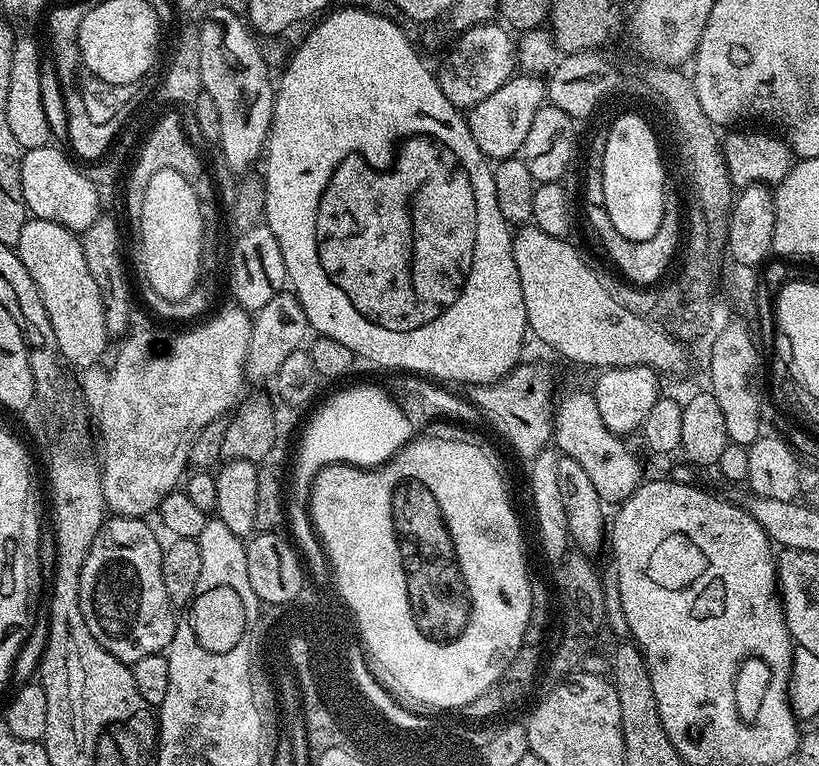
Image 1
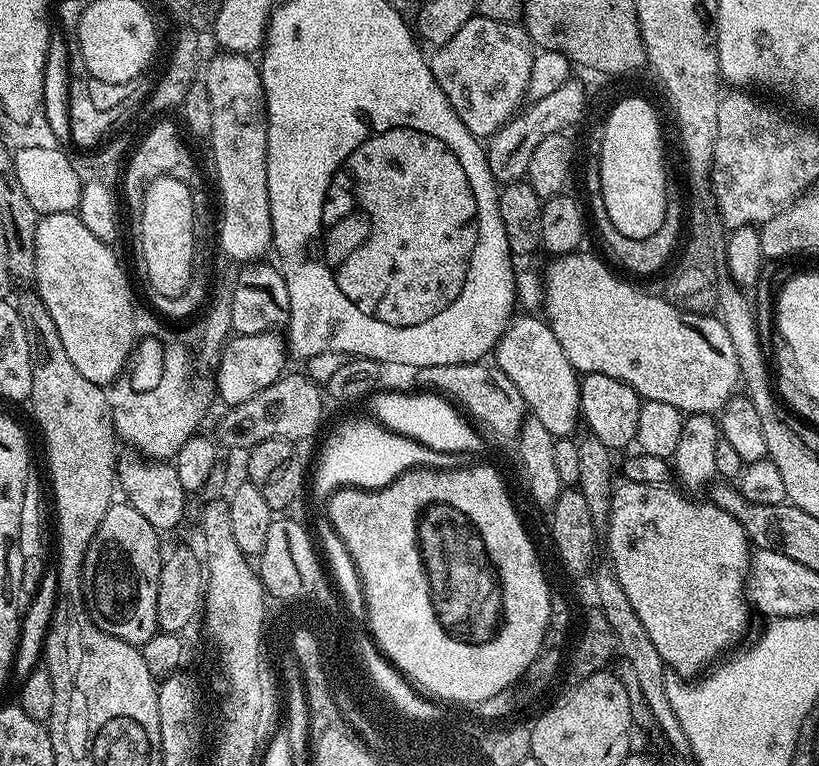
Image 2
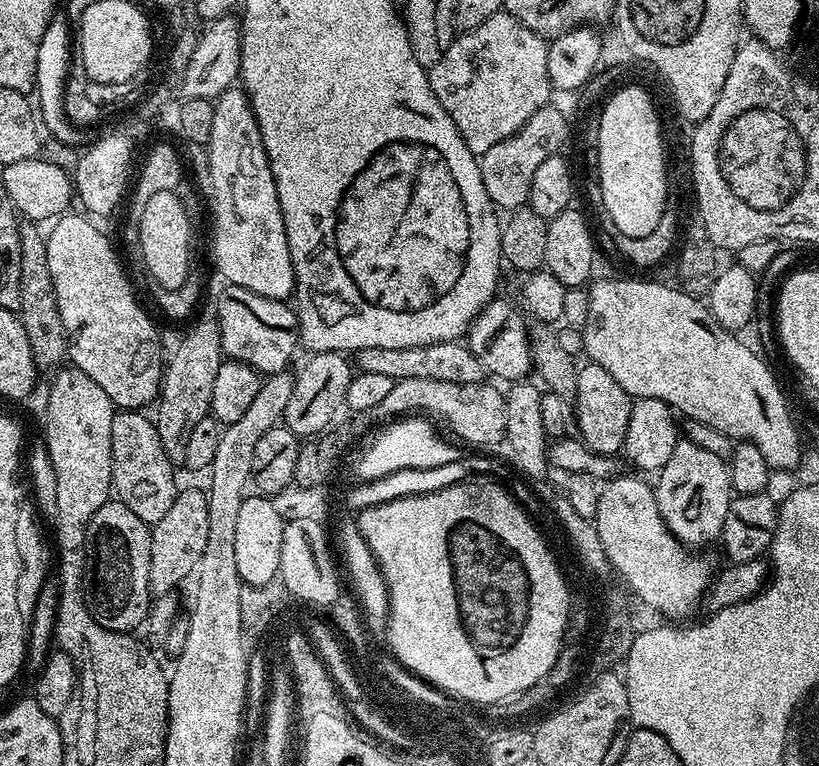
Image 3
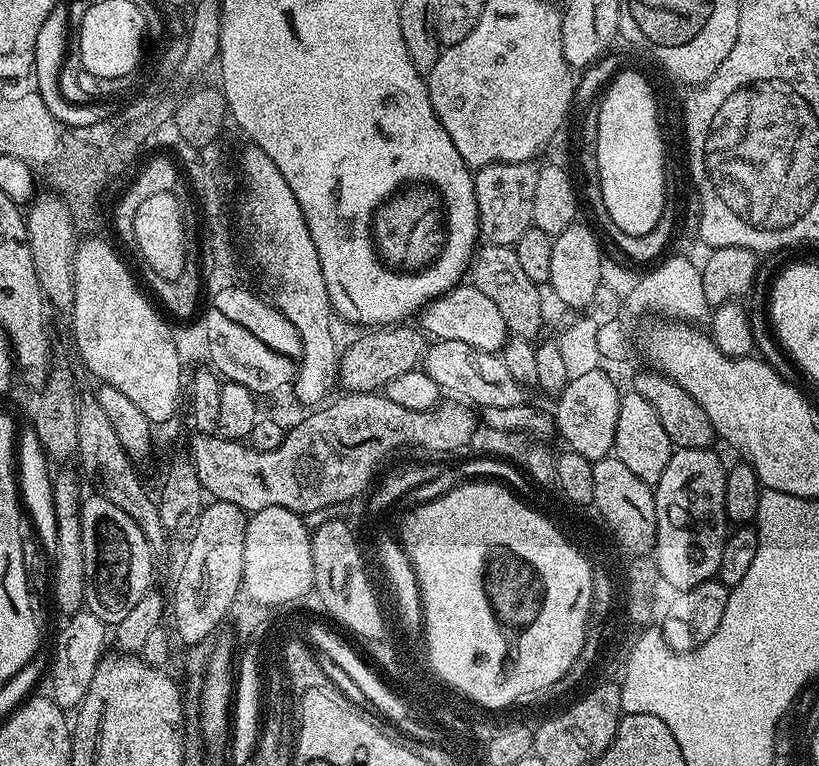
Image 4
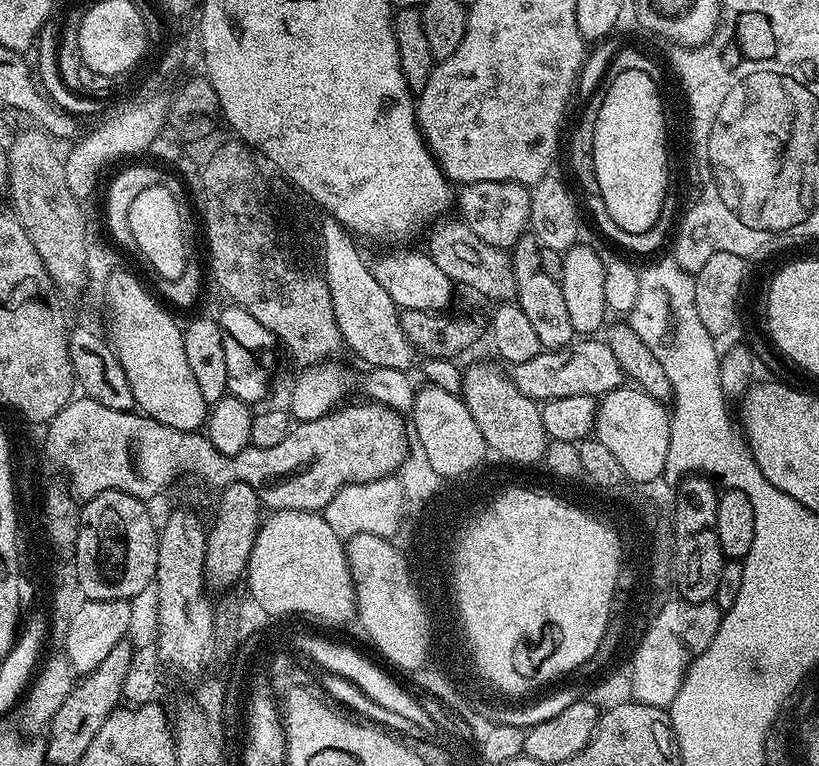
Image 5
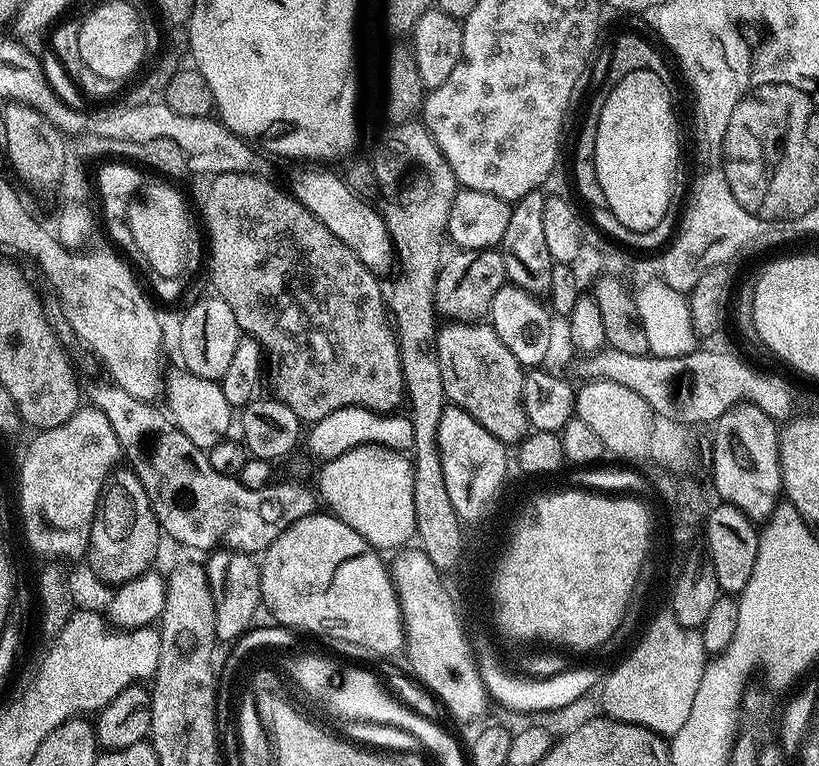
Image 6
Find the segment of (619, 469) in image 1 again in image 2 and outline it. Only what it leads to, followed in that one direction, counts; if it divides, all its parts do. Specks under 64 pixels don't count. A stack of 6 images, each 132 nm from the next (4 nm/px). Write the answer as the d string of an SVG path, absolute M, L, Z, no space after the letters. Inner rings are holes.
M516 314L513 315L508 328L501 334L500 341L496 343L494 349L494 363L497 368L518 386L518 394L522 394L524 407L550 434L557 438L568 438L573 435L576 423L581 423L580 414L580 382L572 363L566 358L562 346L558 343L558 338L554 338L554 330L550 330L548 321L536 314Z

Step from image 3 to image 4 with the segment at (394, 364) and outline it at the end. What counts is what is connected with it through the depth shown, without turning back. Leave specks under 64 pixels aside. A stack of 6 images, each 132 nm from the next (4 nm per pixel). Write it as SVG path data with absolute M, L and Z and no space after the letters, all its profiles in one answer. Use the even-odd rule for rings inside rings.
M436 340L429 343L422 359L422 372L438 387L445 388L452 395L449 397L467 402L477 409L486 406L518 406L526 400L525 385L511 377L510 370L506 370L503 355L486 350L474 350L474 346L466 346L466 342Z

